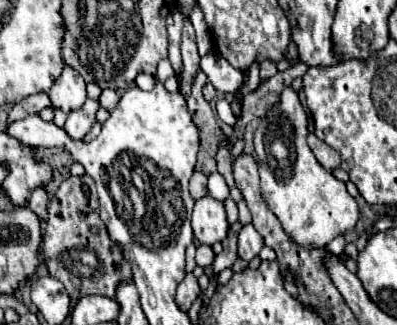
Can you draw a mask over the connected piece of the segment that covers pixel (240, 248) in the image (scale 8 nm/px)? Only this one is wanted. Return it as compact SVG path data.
M245 224L243 230L239 232L239 240L237 240L237 254L243 260L251 260L259 254L259 250L263 248L263 238L261 234L253 228L253 224Z

